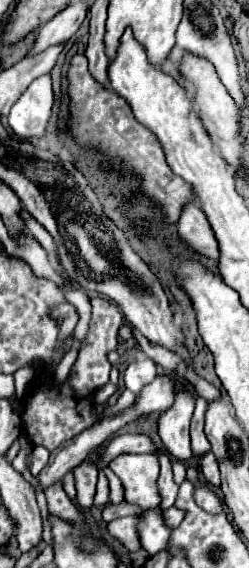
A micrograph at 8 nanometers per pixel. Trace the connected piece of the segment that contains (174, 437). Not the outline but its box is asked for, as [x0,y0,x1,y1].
[158,384,194,462]

